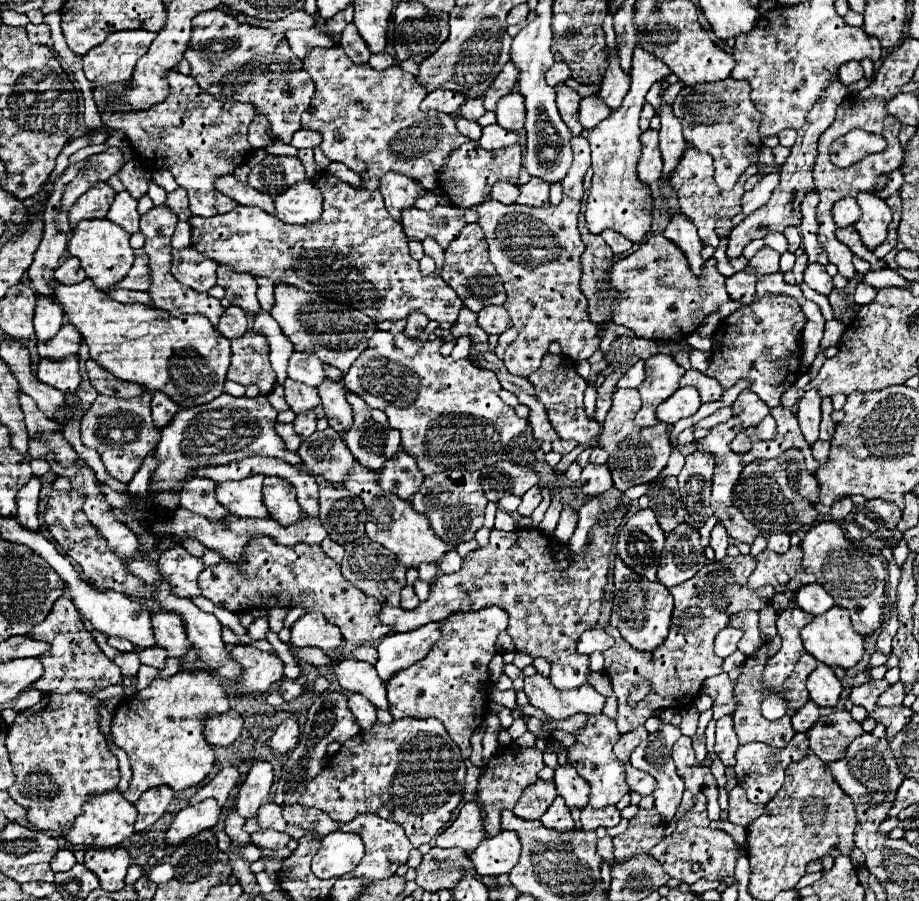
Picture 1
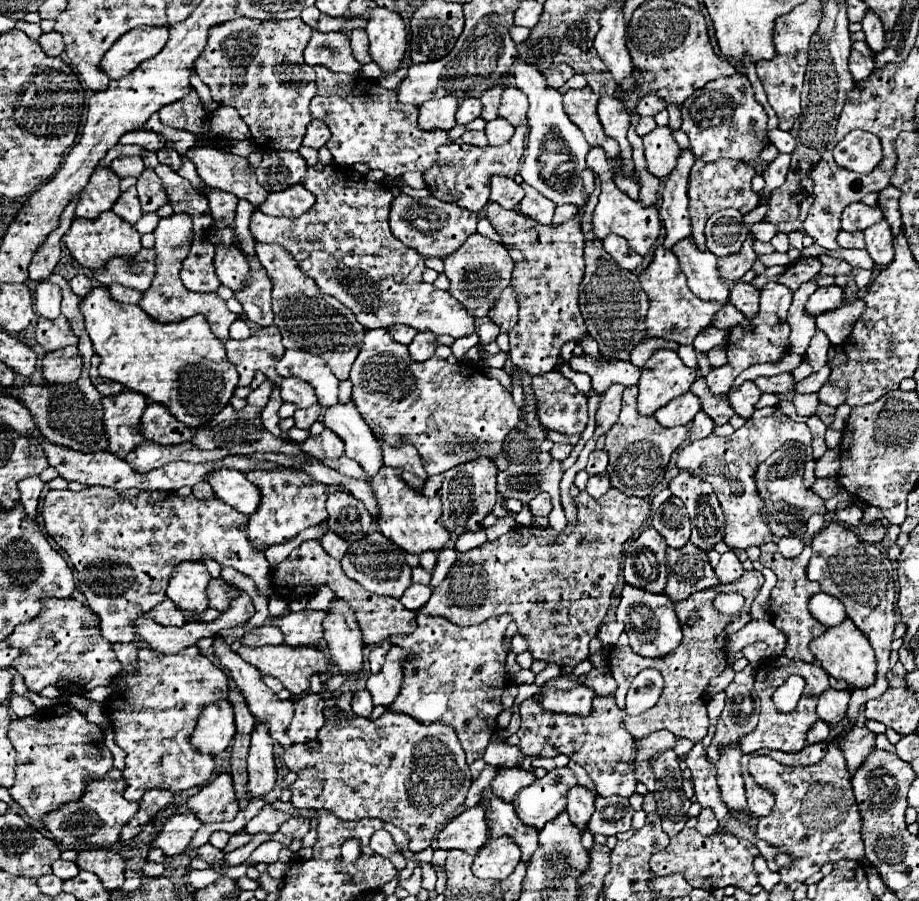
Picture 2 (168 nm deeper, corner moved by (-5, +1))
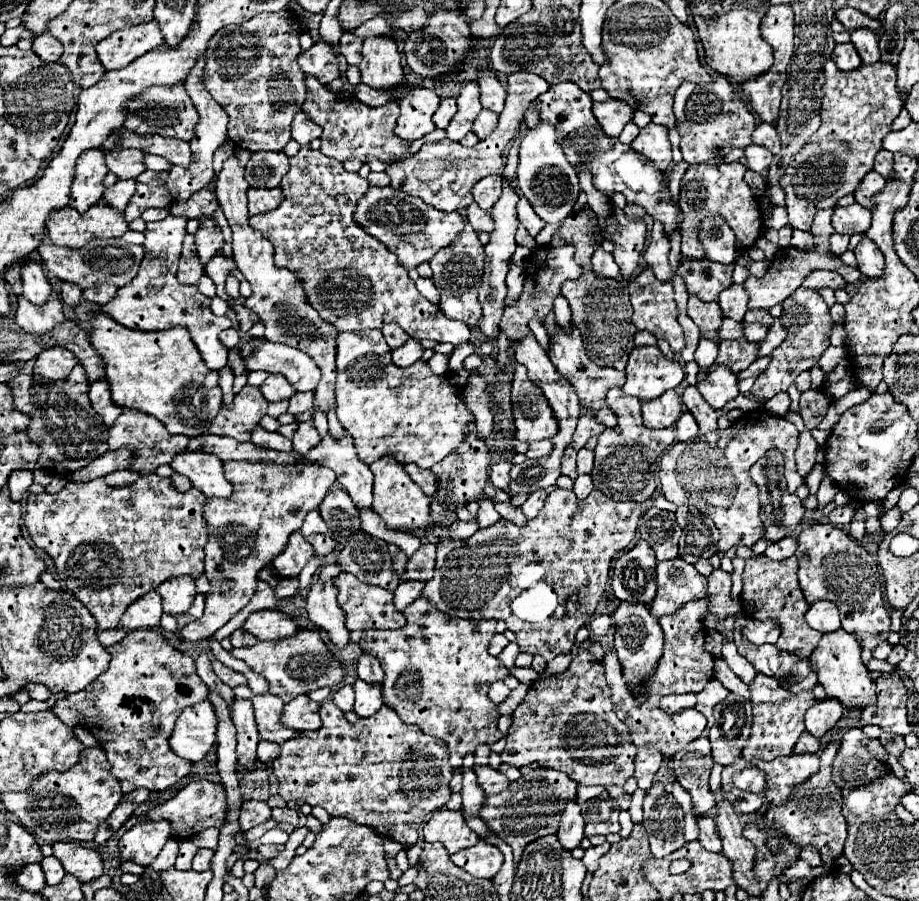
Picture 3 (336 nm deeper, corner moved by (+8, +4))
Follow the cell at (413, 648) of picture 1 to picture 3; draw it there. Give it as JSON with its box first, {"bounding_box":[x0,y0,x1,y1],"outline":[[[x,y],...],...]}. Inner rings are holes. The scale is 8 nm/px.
{"bounding_box":[353,681,383,719],"outline":[[[357,681],[355,685],[355,707],[353,711],[365,719],[365,717],[371,717],[381,705],[383,705],[383,695],[381,695],[381,687],[377,685],[371,685],[371,683],[365,683],[365,681]]]}

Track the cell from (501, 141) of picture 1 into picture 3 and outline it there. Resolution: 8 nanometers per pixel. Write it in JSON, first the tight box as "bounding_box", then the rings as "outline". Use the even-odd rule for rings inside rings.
{"bounding_box":[473,109,497,139],"outline":[[[481,109],[481,113],[475,117],[475,121],[473,121],[473,133],[479,137],[479,139],[485,139],[485,137],[489,137],[493,131],[495,131],[495,127],[497,127],[497,113],[493,113],[493,111],[489,111],[489,109]]]}

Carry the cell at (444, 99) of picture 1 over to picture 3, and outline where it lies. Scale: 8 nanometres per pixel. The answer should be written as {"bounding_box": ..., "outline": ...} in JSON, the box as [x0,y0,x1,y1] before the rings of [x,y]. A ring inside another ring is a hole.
{"bounding_box":[393,89,439,141],"outline":[[[411,89],[399,101],[401,115],[393,133],[405,141],[415,141],[431,133],[435,129],[431,115],[437,111],[439,101],[433,89]]]}

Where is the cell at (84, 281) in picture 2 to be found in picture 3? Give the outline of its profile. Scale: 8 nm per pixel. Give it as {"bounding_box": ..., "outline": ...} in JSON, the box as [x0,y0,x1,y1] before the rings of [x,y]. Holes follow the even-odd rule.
{"bounding_box":[61,283,81,307],"outline":[[[63,283],[63,287],[61,287],[61,299],[63,299],[65,305],[77,307],[81,303],[81,287],[77,287],[75,283]]]}

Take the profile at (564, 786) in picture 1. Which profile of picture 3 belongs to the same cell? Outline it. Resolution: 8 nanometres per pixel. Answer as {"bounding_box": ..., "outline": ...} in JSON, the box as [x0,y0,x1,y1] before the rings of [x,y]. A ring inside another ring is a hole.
{"bounding_box":[557,803,585,851],"outline":[[[567,803],[565,813],[561,817],[561,827],[557,831],[561,847],[565,851],[573,851],[575,847],[579,847],[579,843],[585,837],[583,829],[585,829],[585,821],[581,815],[581,807],[577,803]]]}

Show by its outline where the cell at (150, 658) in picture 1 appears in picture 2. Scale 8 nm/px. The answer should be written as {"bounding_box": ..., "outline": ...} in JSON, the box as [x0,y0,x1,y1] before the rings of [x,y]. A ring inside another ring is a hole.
{"bounding_box":[104,646,228,802],"outline":[[[188,646],[178,654],[158,654],[150,648],[142,648],[138,654],[148,654],[148,658],[140,656],[138,668],[126,668],[128,676],[116,684],[110,700],[104,704],[108,718],[116,732],[116,744],[128,754],[126,756],[126,770],[122,772],[126,780],[124,796],[130,802],[140,802],[146,790],[152,788],[166,788],[170,792],[182,792],[192,786],[206,784],[214,774],[214,756],[202,754],[190,742],[190,734],[194,732],[196,720],[200,712],[222,698],[228,698],[228,678],[226,674],[214,666],[206,656],[200,654],[196,646]]]}

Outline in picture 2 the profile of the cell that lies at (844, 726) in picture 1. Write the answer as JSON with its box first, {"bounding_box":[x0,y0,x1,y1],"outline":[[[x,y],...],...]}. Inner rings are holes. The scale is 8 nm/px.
{"bounding_box":[834,726,876,774],"outline":[[[852,726],[846,734],[840,734],[834,738],[834,742],[838,742],[846,758],[850,774],[854,774],[854,770],[864,762],[866,754],[874,748],[874,738],[876,738],[874,732],[870,732],[868,728],[858,728],[858,726]]]}

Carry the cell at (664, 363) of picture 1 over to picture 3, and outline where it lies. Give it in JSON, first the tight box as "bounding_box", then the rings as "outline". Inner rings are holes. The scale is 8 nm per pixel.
{"bounding_box":[623,345,683,401],"outline":[[[657,345],[635,347],[629,353],[627,383],[623,385],[623,391],[647,401],[675,389],[683,377],[683,367],[677,361],[665,359]]]}

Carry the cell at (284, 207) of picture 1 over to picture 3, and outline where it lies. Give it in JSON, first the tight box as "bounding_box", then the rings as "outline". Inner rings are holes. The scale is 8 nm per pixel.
{"bounding_box":[249,189,281,215],"outline":[[[249,189],[249,215],[259,215],[271,209],[277,209],[281,203],[281,189]]]}

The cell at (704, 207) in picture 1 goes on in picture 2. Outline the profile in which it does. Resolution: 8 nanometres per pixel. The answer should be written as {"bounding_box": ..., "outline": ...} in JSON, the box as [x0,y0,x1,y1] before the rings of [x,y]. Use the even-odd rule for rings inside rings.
{"bounding_box":[688,160,760,250],"outline":[[[696,160],[688,178],[688,198],[690,198],[690,220],[692,220],[692,240],[700,246],[700,250],[706,250],[706,238],[704,238],[704,226],[706,220],[722,210],[722,208],[736,208],[740,214],[746,214],[754,210],[760,204],[760,196],[750,188],[750,180],[754,178],[756,170],[746,162],[734,162],[734,160],[718,160],[718,162],[702,162]]]}

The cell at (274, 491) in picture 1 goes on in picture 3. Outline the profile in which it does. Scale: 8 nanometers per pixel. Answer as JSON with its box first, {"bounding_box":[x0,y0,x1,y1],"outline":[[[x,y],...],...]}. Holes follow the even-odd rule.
{"bounding_box":[183,461,335,641],"outline":[[[225,461],[225,479],[233,483],[233,495],[227,499],[207,499],[205,503],[205,523],[207,523],[207,535],[209,541],[205,545],[205,575],[211,583],[211,591],[207,595],[205,613],[201,619],[189,623],[183,629],[185,641],[203,641],[209,639],[217,629],[221,629],[233,615],[237,615],[255,595],[259,571],[267,567],[277,555],[281,555],[287,547],[289,535],[297,531],[305,519],[305,515],[319,507],[323,497],[327,495],[329,487],[335,483],[333,471],[327,467],[317,465],[305,465],[305,463],[293,463],[293,465],[277,465],[269,461],[249,463],[249,461]]]}

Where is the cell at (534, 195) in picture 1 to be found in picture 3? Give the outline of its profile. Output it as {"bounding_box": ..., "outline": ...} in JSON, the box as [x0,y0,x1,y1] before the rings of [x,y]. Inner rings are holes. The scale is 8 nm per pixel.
{"bounding_box":[517,195,545,237],"outline":[[[521,195],[521,201],[517,205],[517,213],[519,213],[521,225],[529,231],[531,237],[537,237],[537,233],[545,227],[545,223],[541,223],[541,219],[537,219],[537,213],[529,207],[529,201],[523,195]]]}

